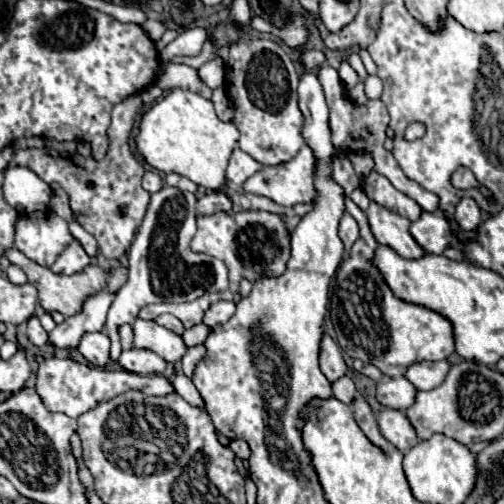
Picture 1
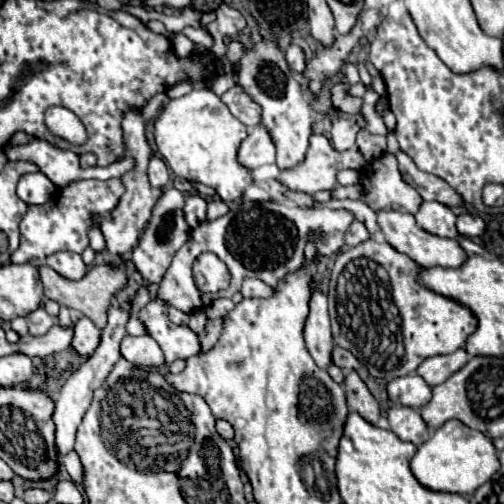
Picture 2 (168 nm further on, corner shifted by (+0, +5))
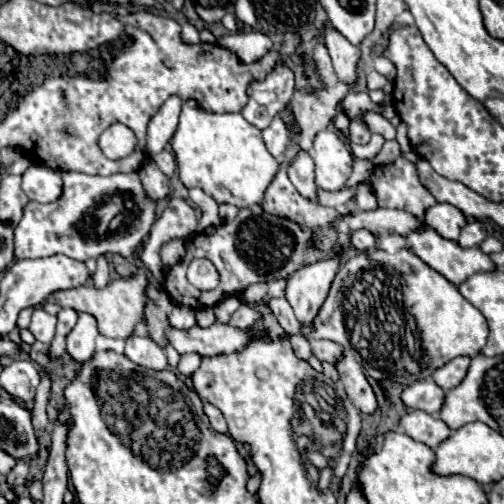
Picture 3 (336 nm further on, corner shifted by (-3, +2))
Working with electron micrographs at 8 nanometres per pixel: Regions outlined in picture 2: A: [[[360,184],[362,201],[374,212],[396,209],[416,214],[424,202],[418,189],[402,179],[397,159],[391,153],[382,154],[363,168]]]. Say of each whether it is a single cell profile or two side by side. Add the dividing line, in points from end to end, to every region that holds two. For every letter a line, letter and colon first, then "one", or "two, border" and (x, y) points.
A: one

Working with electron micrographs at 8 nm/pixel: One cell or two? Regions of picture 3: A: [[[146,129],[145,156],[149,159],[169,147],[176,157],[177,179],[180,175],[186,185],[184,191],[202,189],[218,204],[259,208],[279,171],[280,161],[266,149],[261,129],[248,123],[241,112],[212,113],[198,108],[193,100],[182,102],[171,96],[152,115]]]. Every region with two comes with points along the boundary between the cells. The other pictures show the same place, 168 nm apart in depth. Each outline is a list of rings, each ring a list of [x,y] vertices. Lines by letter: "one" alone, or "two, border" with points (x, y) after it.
A: two, border (183, 102), (175, 131), (169, 140), (169, 146)

